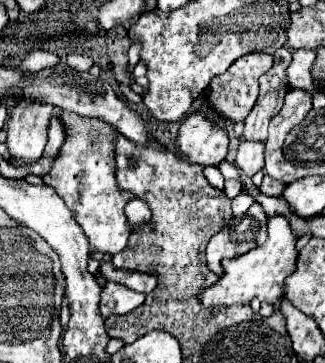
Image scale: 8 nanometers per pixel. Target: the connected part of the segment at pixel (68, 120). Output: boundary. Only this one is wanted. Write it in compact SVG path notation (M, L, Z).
M61 112L59 120L65 128L67 138L51 164L51 170L43 176L43 182L47 186L55 188L57 194L65 200L67 208L73 212L75 220L79 222L85 236L89 238L91 250L123 250L129 240L129 232L127 232L129 226L127 226L123 208L135 196L131 192L121 190L115 180L115 134L117 134L117 130L113 126L109 126L107 122L103 122L101 118L85 118L85 116L79 116L73 112Z

